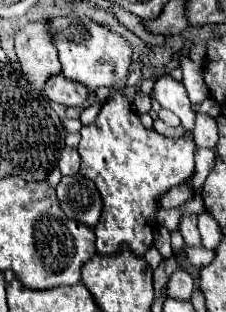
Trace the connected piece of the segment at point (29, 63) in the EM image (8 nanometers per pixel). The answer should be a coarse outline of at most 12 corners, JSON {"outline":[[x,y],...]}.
{"outline":[[46,21],[16,33],[22,75],[38,93],[60,73]]}

